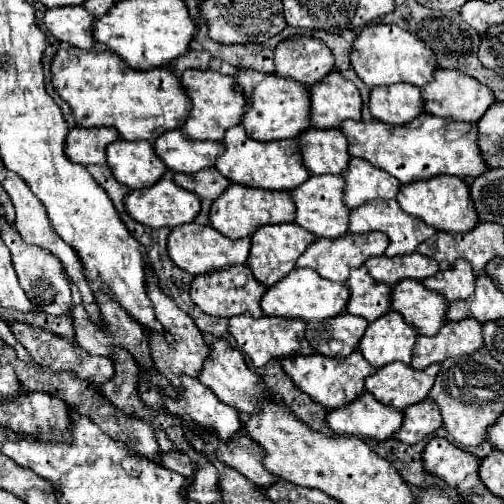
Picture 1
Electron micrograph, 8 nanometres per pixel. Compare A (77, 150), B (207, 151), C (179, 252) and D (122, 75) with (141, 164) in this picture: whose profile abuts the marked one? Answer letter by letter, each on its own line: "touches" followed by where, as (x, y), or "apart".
A: touches (107, 147)
B: touches (159, 156)
C: apart
D: touches (136, 140)

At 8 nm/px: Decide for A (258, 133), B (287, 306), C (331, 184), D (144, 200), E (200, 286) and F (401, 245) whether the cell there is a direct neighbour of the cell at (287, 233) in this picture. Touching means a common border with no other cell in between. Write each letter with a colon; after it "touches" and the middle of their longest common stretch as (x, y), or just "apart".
A: apart
B: touches (282, 278)
C: touches (306, 229)
D: apart
E: touches (255, 277)
F: apart

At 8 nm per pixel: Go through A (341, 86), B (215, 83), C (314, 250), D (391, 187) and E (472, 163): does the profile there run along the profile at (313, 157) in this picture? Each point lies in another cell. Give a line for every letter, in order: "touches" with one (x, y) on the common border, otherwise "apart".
A: touches (325, 128)
B: apart
C: apart
D: touches (346, 166)
E: touches (347, 141)

